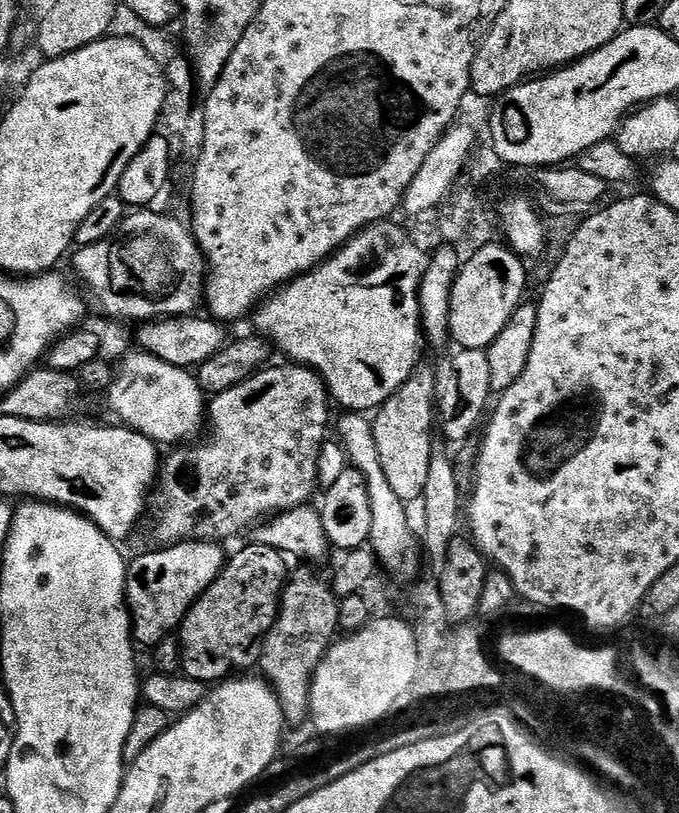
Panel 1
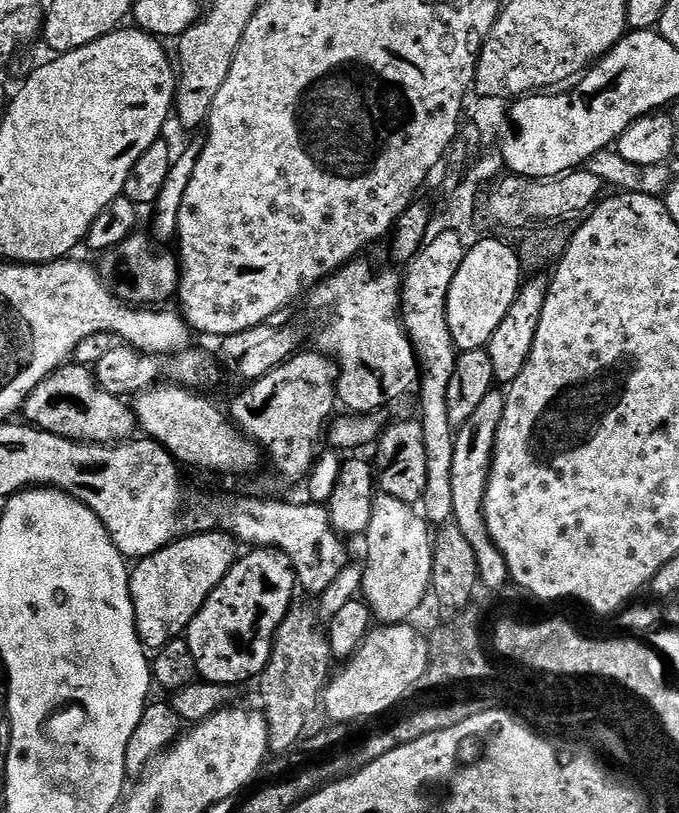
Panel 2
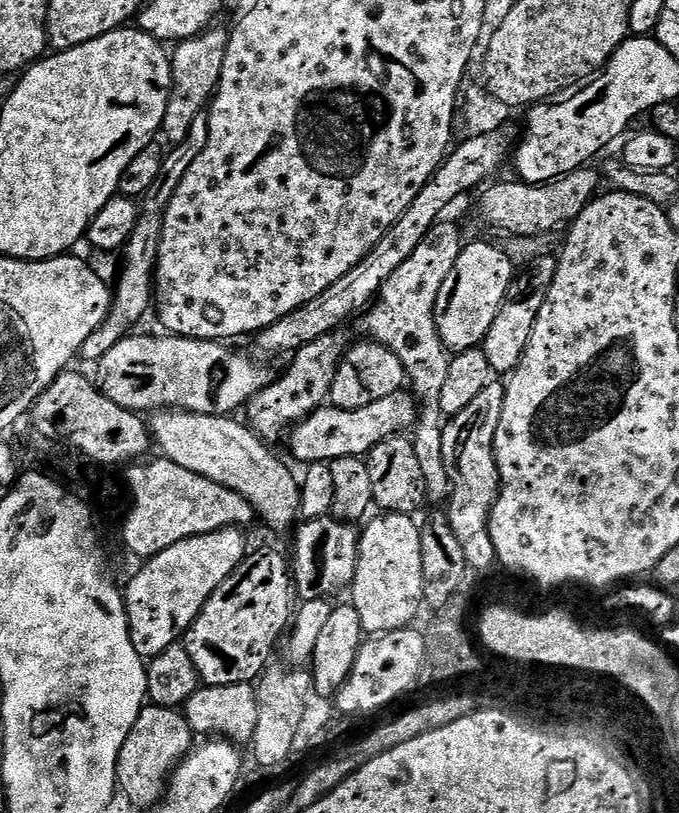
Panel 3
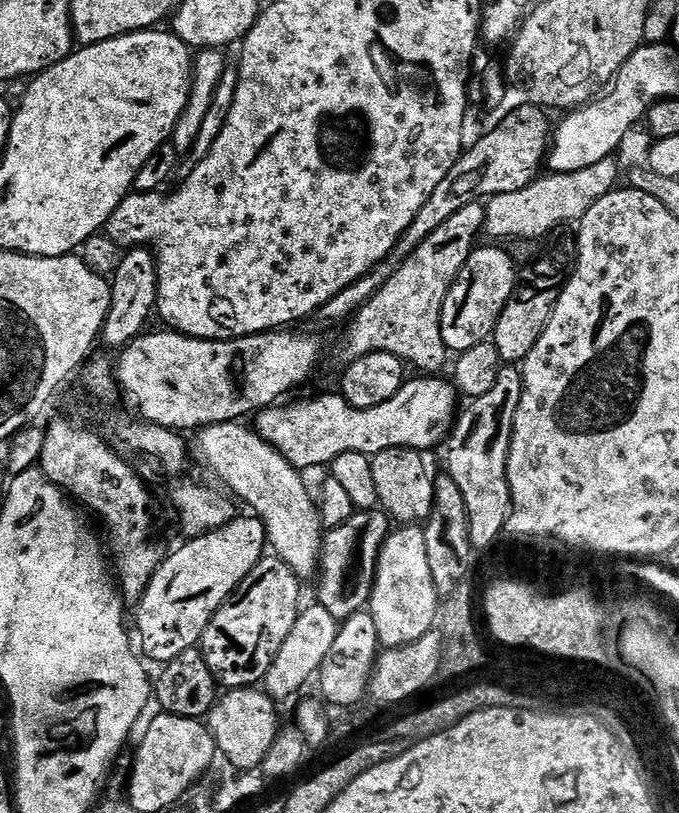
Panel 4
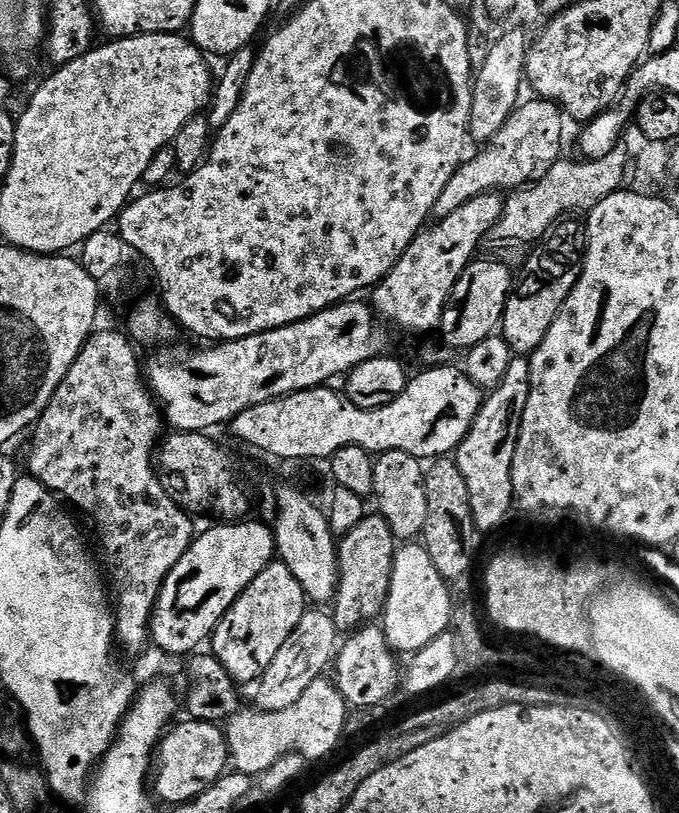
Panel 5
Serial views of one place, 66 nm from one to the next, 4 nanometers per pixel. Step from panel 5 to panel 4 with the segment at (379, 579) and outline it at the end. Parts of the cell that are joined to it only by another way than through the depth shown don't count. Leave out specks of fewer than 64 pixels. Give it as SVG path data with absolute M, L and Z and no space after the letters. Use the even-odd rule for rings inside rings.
M360 510L346 521L345 524L329 529L321 541L321 567L320 567L320 588L317 601L324 606L333 618L339 622L345 622L352 615L361 613L368 605L373 586L373 573L358 573L365 568L364 561L354 556L358 546L356 530L360 530L362 536L360 542L366 546L369 538L374 538L378 543L383 543L390 534L390 518L382 510Z

